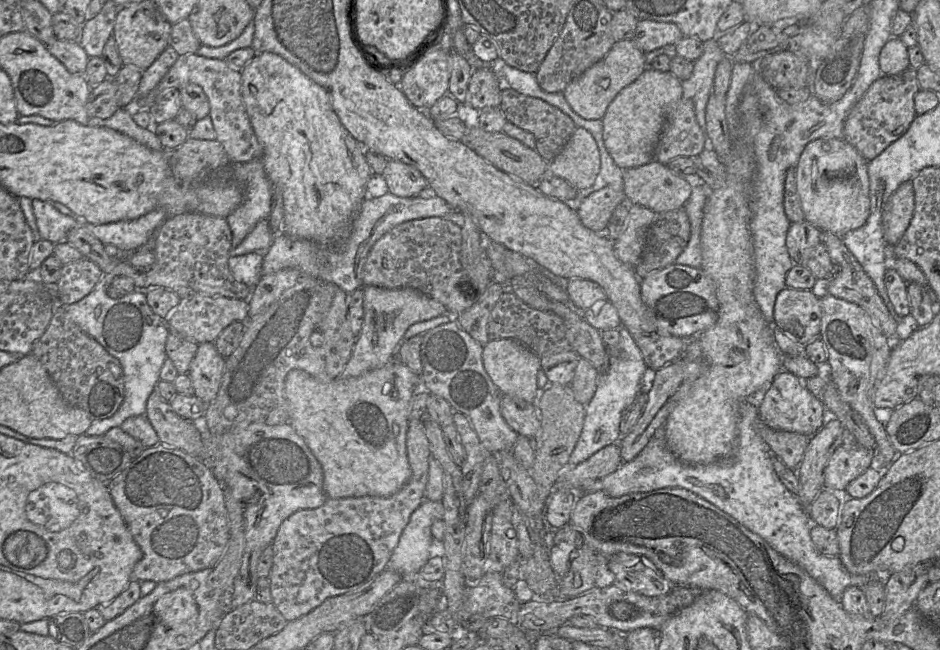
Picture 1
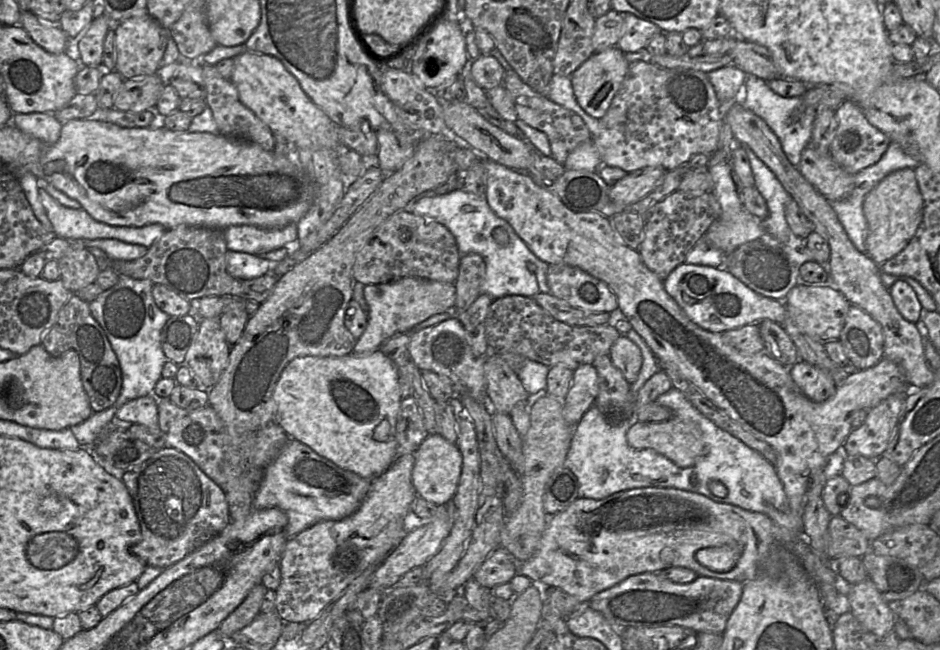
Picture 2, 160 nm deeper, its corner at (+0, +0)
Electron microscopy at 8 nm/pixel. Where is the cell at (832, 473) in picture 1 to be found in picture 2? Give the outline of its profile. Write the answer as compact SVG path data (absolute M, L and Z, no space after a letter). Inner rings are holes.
M906 393L892 394L875 407L869 409L862 425L856 429L852 429L845 439L843 448L846 457L864 456L866 458L876 460L882 456L888 446L901 411L903 410L906 395Z

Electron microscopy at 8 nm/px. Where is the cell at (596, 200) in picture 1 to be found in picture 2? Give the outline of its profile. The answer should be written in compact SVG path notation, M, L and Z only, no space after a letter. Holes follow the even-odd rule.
M645 167L627 173L610 186L609 197L617 205L630 205L647 195L665 173L662 167Z

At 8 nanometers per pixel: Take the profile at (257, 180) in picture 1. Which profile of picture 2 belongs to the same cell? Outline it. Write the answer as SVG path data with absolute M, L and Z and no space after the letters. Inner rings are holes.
M297 223L264 229L252 225L233 225L224 229L227 249L262 257L263 254L298 245Z

